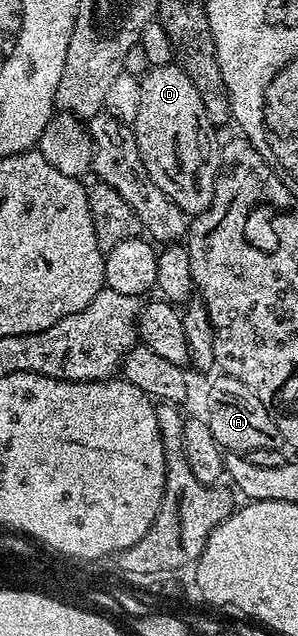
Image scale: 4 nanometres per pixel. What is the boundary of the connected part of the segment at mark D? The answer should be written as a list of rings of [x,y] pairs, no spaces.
[[[176,64],[156,65],[147,69],[139,80],[140,99],[133,106],[132,128],[140,159],[156,187],[164,191],[187,215],[203,213],[212,203],[214,184],[222,162],[222,145],[218,141],[219,130],[209,122],[200,92],[188,75]]]

